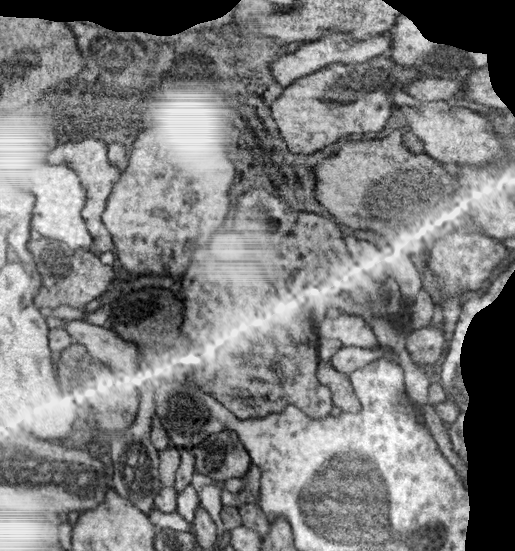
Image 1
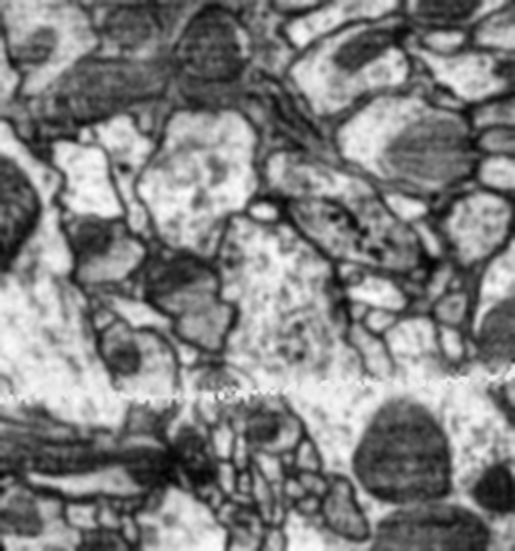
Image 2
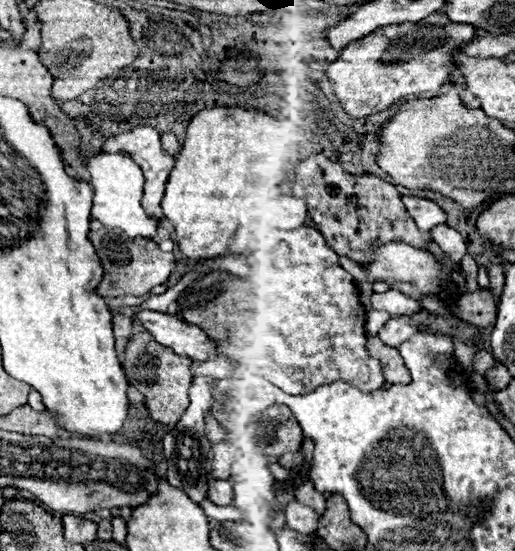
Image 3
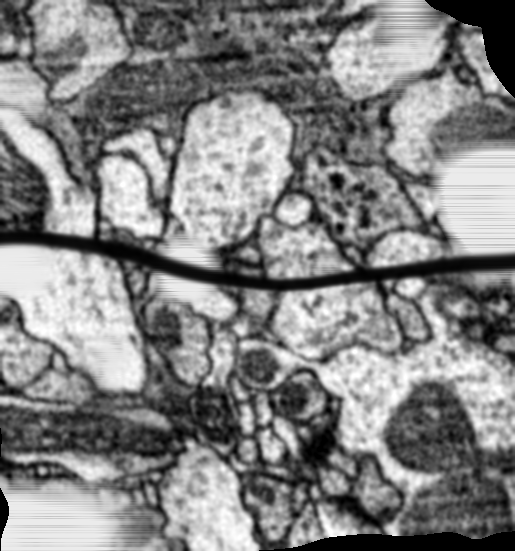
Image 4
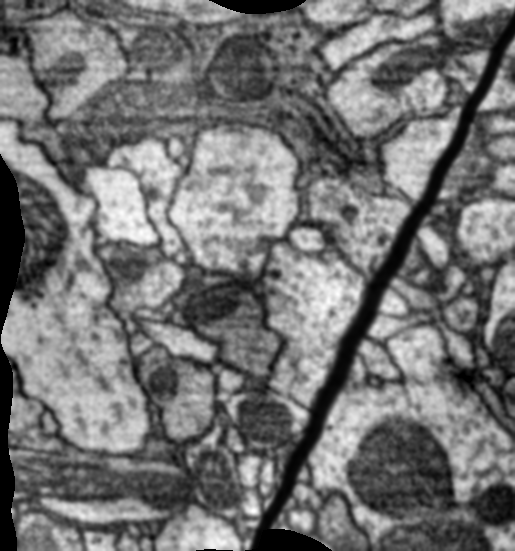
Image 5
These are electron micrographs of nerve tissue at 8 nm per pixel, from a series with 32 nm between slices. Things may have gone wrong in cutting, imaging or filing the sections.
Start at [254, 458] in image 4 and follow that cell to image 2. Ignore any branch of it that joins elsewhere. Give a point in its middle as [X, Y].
[226, 474]

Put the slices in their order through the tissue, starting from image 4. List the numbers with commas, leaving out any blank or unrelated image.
4, 3, 1, 5, 2

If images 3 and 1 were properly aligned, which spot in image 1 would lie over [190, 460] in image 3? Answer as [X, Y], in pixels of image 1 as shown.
[137, 466]

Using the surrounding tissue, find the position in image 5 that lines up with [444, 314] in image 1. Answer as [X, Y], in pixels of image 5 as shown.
[478, 278]

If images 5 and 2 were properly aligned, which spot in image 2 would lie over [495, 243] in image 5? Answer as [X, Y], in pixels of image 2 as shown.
[486, 235]

